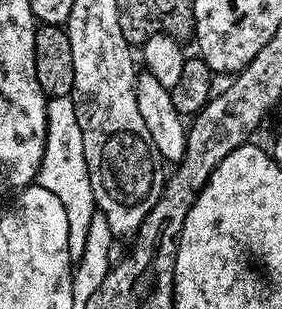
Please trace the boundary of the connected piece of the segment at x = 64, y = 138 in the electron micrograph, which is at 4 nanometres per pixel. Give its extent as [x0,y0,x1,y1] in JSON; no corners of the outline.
[37,97,97,262]

